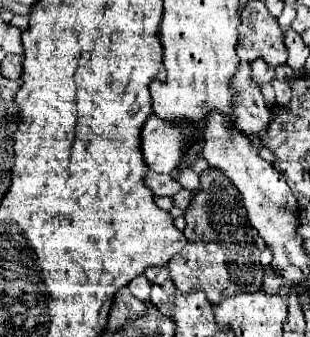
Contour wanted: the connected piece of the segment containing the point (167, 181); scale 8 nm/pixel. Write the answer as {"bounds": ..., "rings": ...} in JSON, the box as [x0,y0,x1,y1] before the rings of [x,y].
{"bounds":[146,173,182,197],"rings":[[[150,173],[148,177],[146,177],[146,185],[152,189],[152,193],[154,195],[168,195],[168,197],[172,197],[174,193],[178,193],[182,187],[180,187],[180,183],[172,177],[172,175],[158,175],[158,173]]]}

